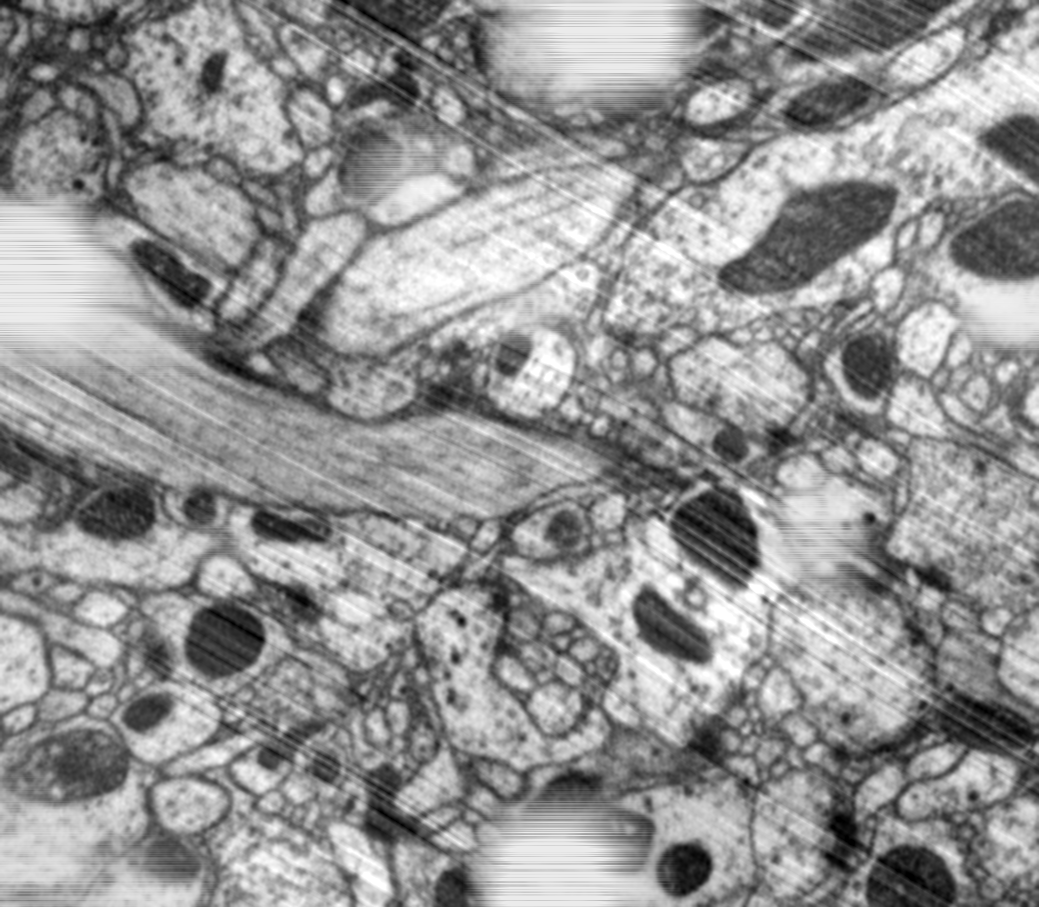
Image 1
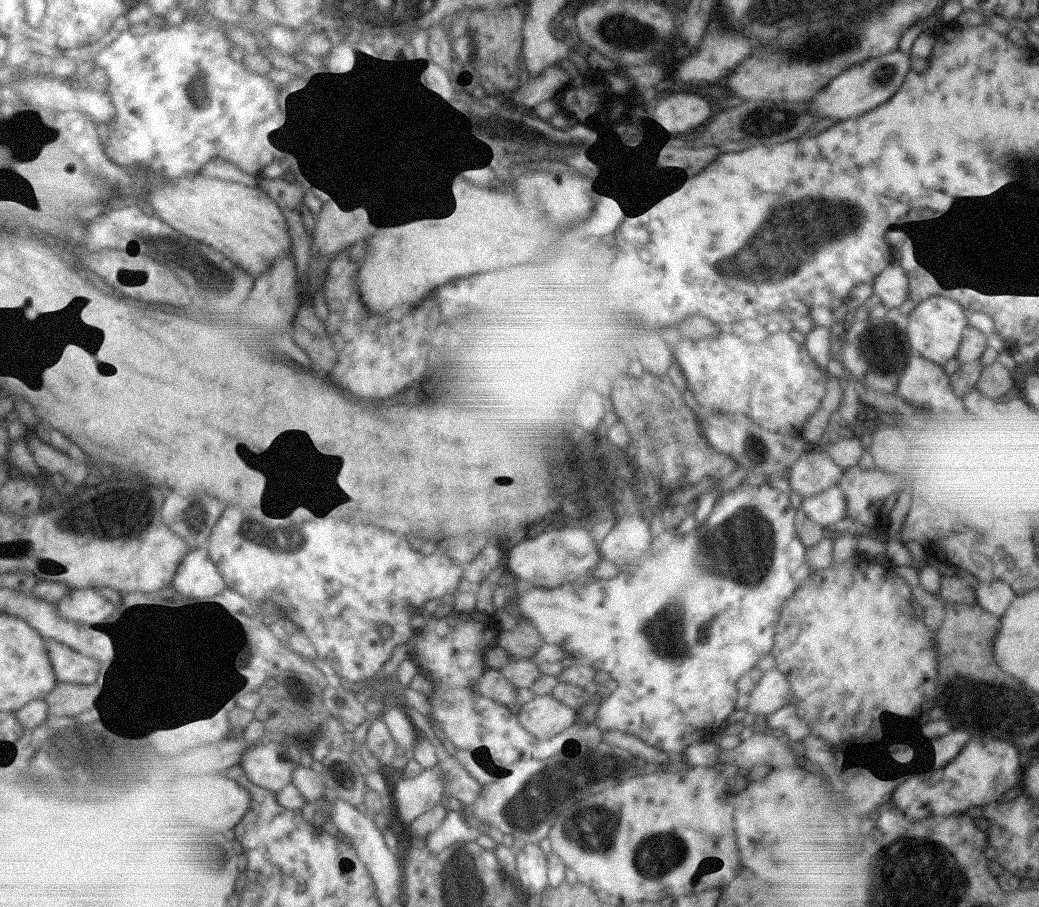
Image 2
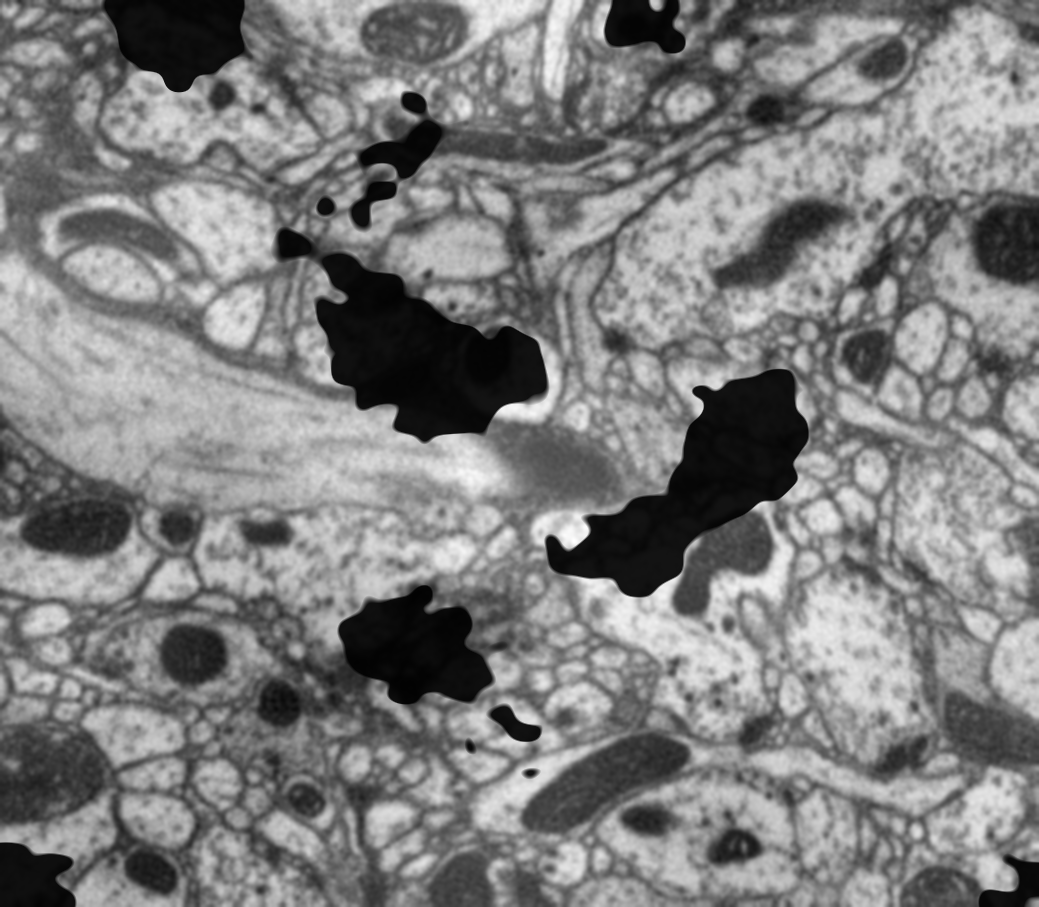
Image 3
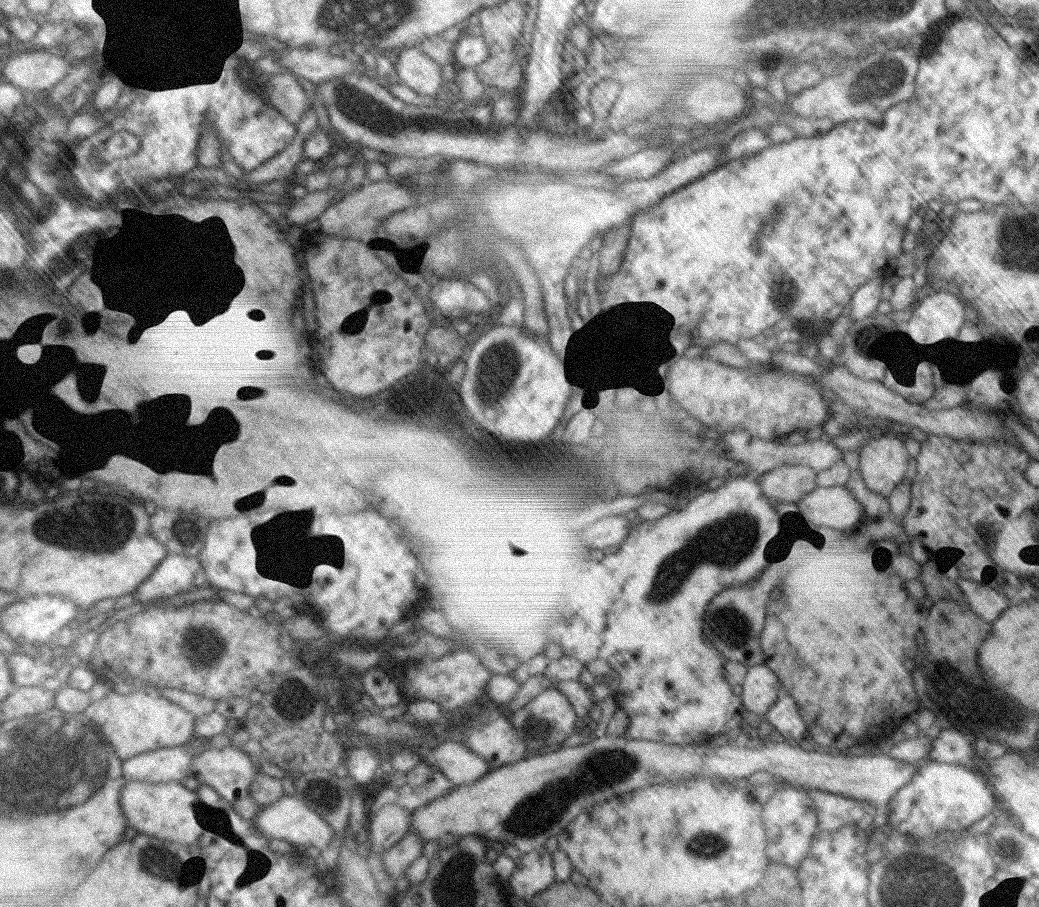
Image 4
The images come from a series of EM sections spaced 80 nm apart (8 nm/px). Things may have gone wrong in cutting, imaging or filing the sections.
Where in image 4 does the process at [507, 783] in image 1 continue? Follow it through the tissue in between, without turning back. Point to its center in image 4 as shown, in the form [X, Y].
[462, 766]

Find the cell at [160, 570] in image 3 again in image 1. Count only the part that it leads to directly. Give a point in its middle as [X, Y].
[221, 576]

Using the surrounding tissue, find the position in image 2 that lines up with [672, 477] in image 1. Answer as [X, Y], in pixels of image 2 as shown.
[699, 495]

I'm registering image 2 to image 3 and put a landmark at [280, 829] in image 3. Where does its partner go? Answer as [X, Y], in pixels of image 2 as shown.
[324, 806]

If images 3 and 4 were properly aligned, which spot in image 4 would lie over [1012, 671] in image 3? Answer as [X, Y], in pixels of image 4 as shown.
[1010, 650]

